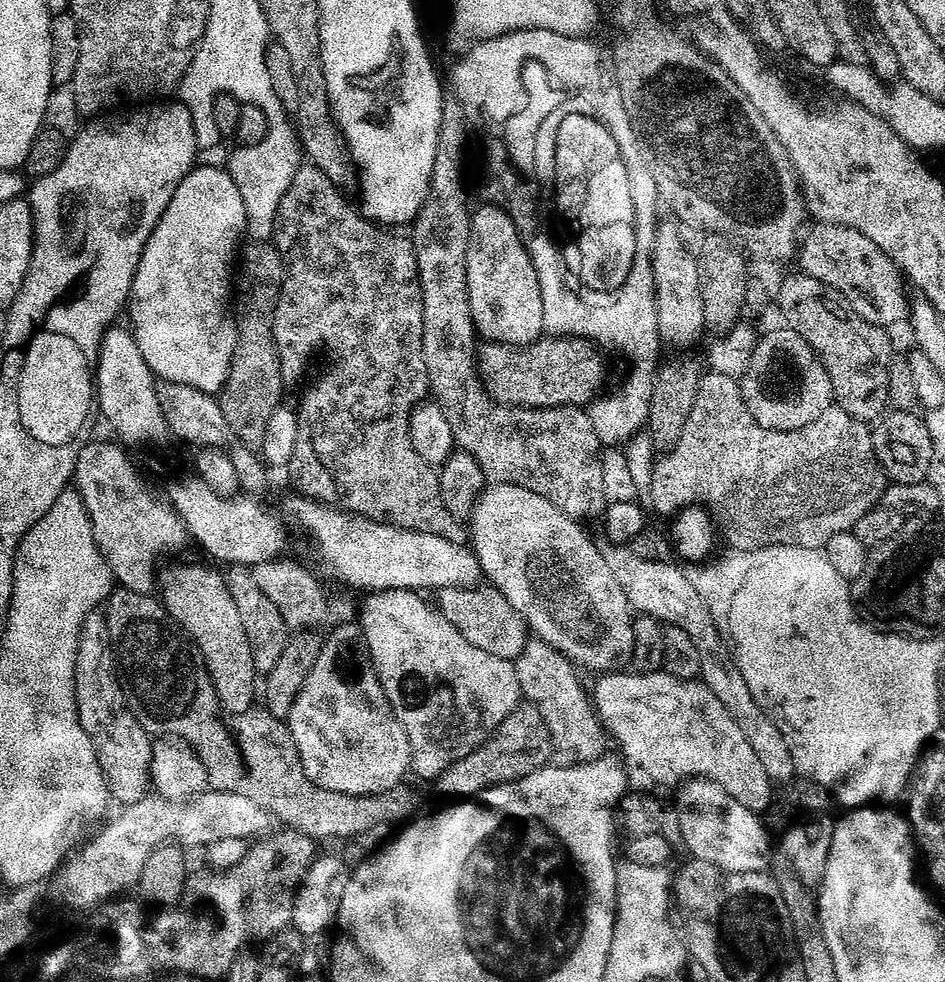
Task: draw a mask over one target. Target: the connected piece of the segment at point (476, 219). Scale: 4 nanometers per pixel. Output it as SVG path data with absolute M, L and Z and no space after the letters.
M489 204L473 213L469 237L483 248L465 255L465 271L472 307L472 322L488 342L502 346L522 346L544 331L544 302L538 276L511 215L499 205Z

